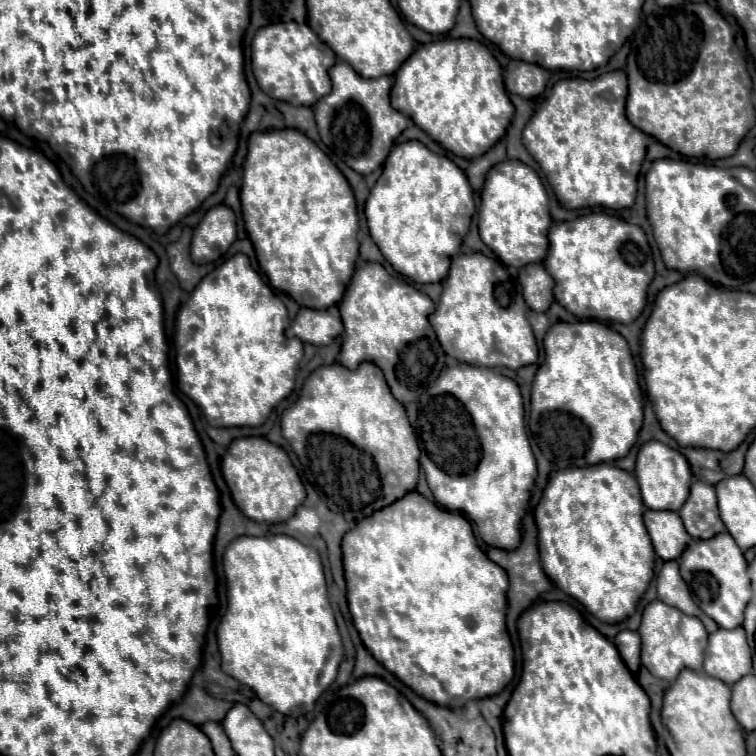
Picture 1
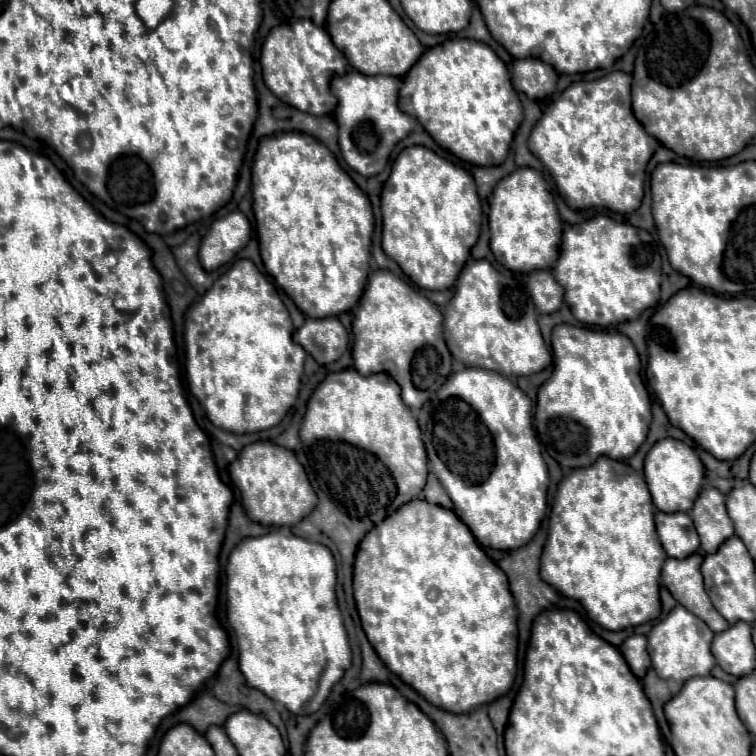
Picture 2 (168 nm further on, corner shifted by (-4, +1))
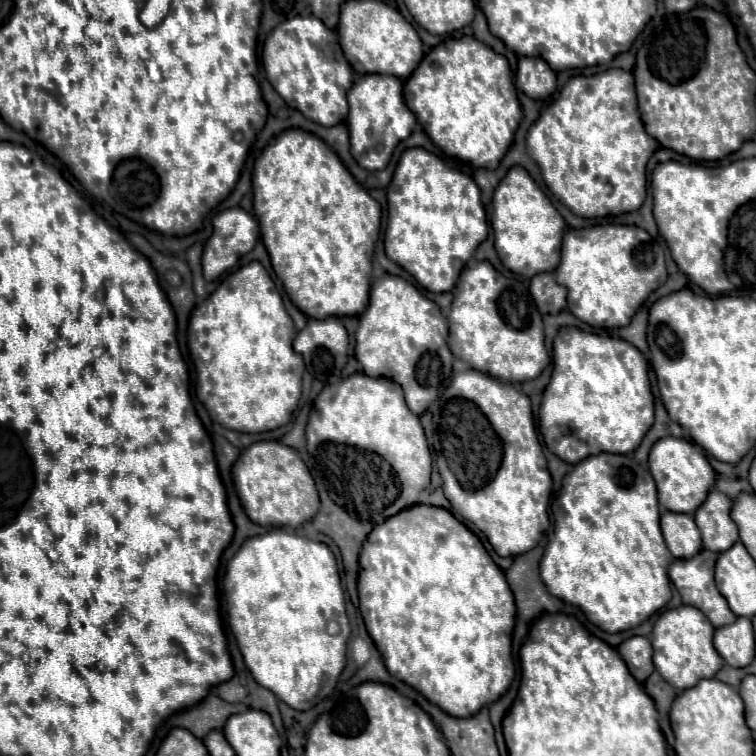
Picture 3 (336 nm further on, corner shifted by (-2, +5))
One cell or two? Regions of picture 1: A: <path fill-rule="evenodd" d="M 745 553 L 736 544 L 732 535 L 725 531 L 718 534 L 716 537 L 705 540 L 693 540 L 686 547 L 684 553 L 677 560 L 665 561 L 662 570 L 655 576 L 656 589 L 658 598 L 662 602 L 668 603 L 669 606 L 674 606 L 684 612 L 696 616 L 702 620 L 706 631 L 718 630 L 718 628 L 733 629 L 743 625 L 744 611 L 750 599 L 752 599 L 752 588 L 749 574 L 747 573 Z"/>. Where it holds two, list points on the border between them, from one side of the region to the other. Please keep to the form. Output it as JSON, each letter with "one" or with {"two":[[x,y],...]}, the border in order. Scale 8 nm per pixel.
{"A":{"two":[[677,560],[680,576],[688,586],[692,599],[718,627]]}}

